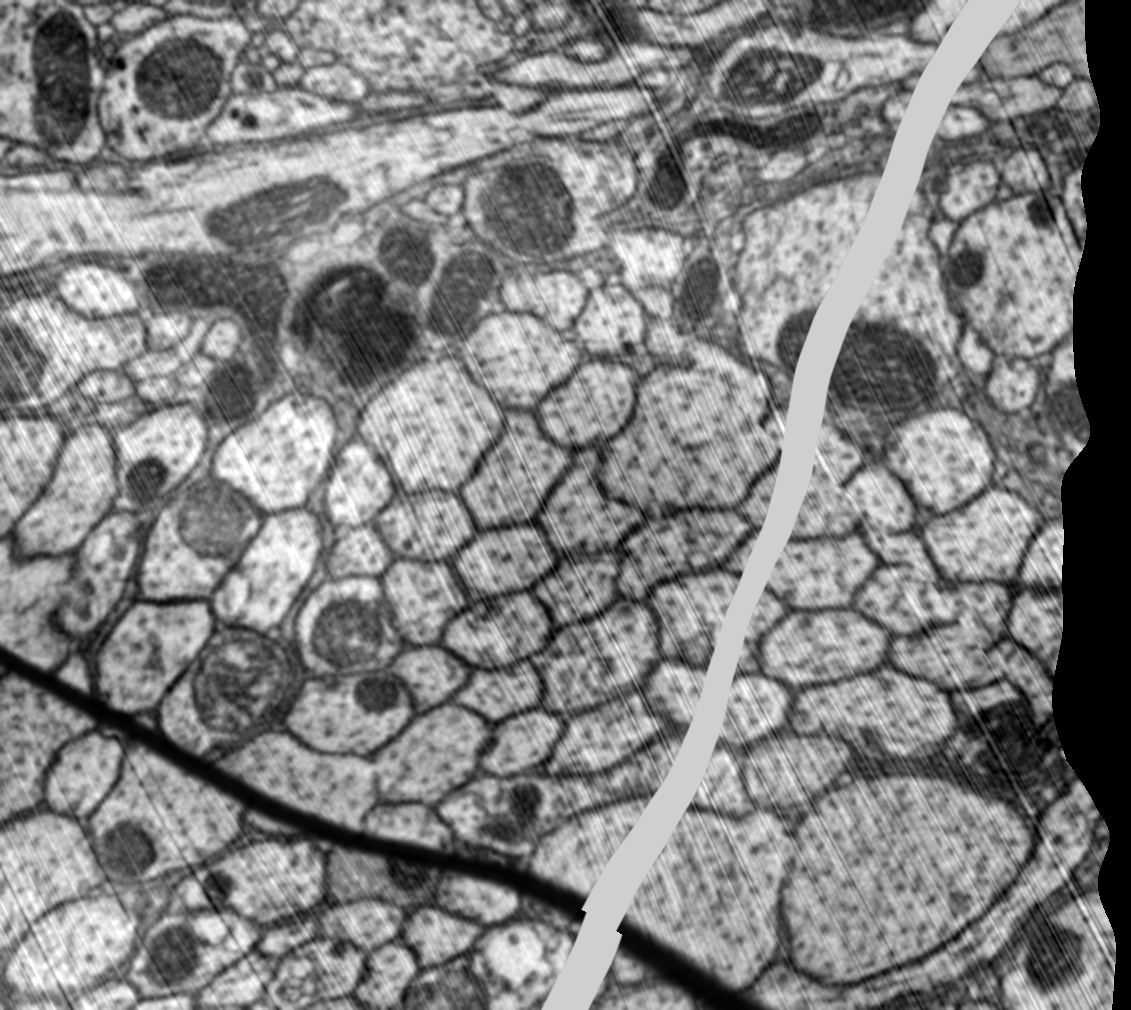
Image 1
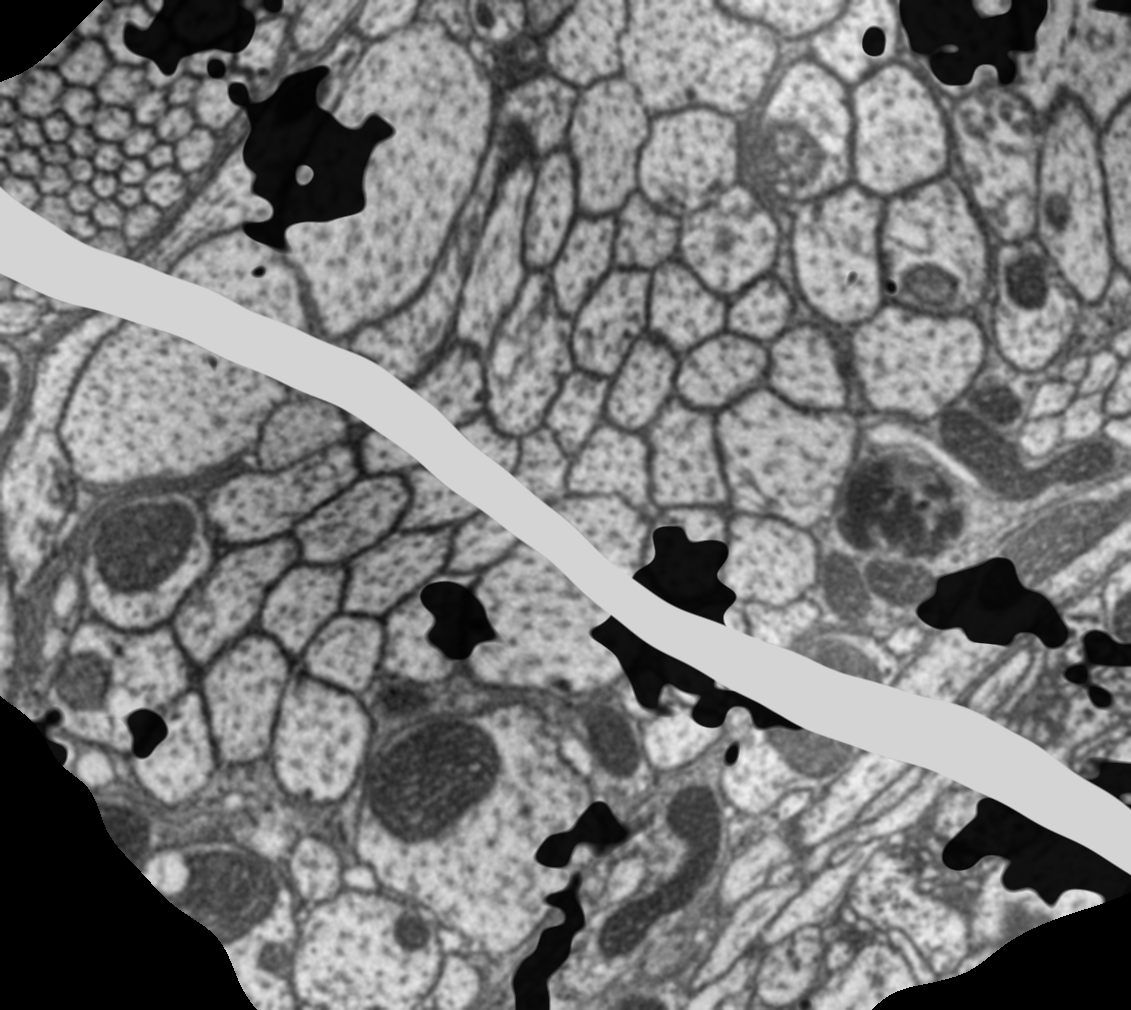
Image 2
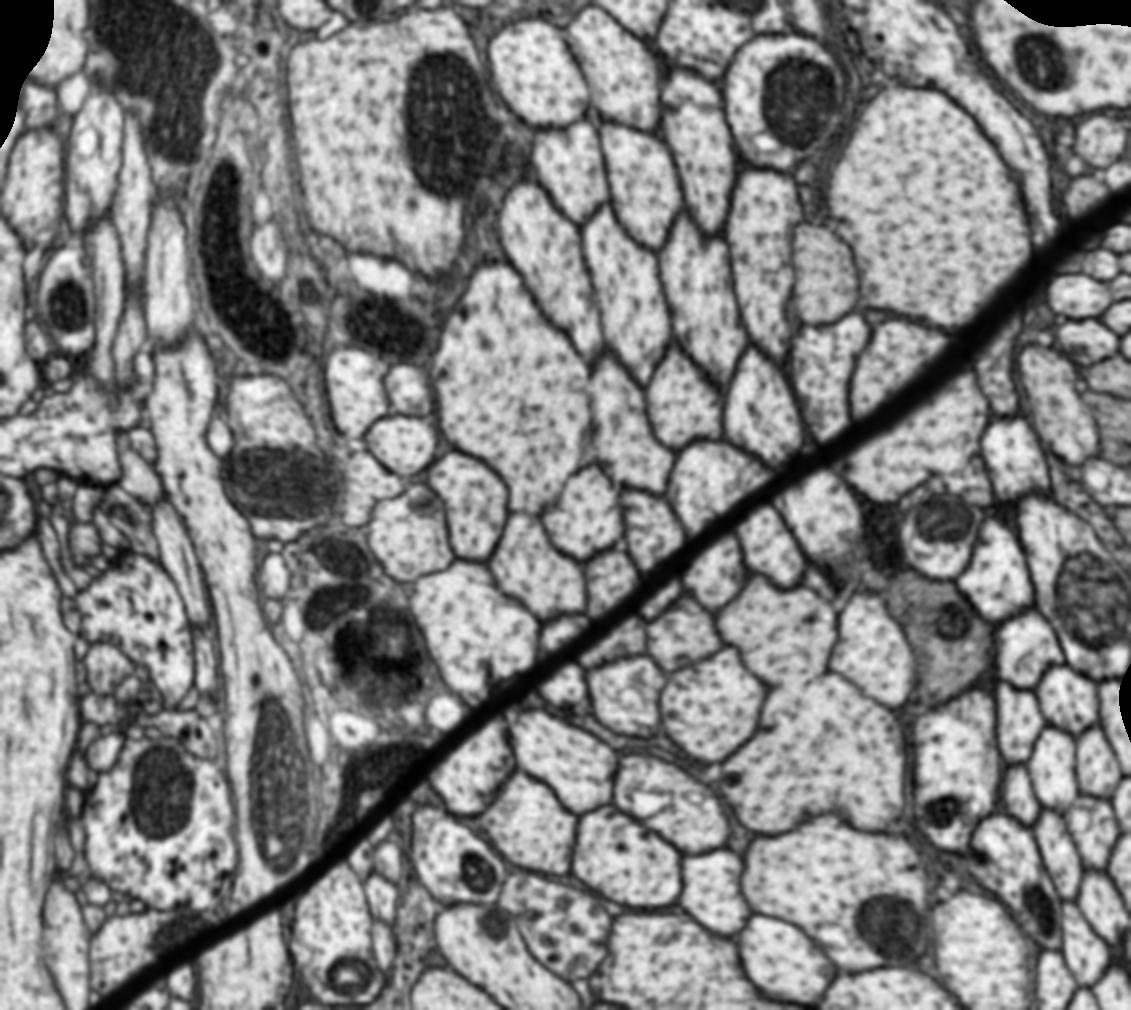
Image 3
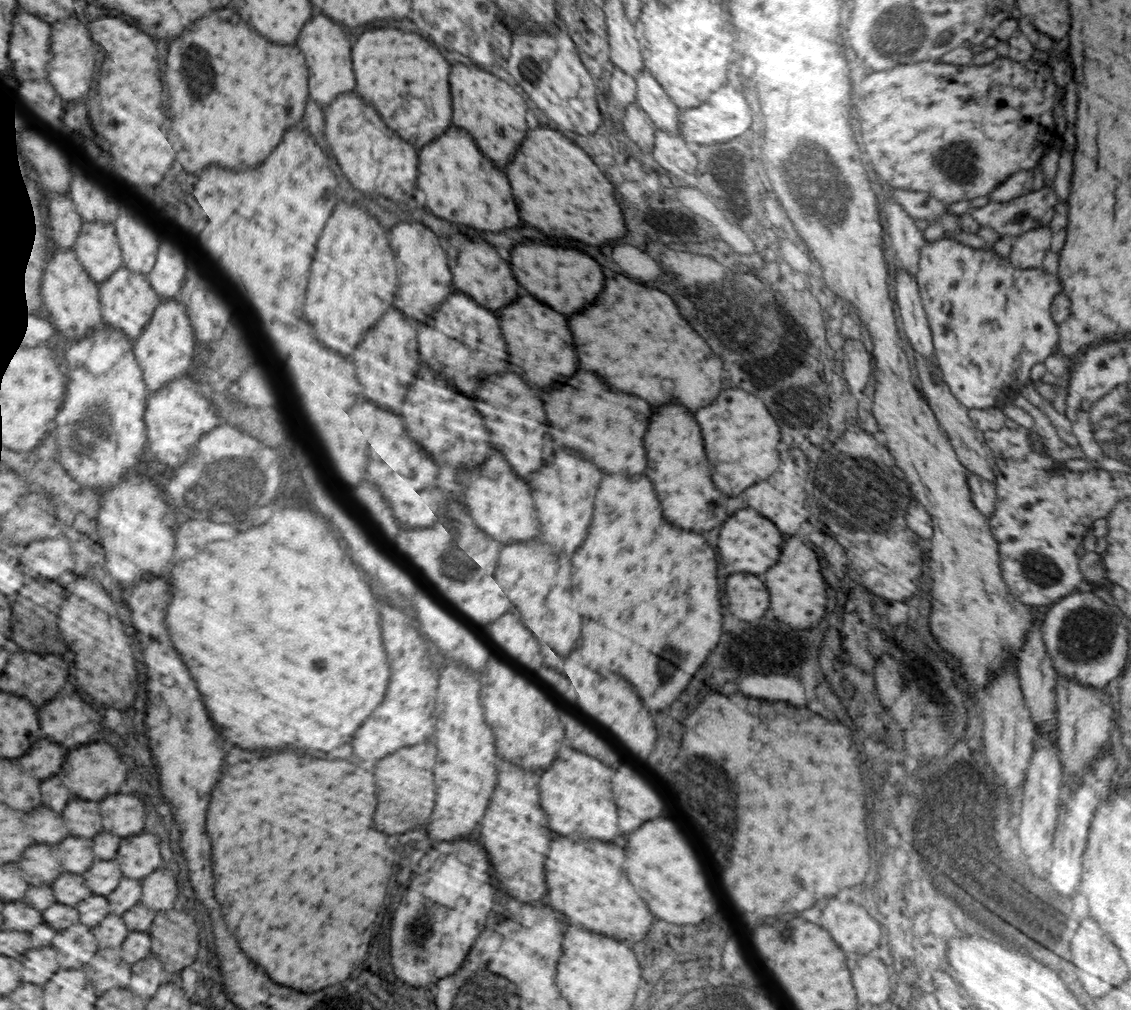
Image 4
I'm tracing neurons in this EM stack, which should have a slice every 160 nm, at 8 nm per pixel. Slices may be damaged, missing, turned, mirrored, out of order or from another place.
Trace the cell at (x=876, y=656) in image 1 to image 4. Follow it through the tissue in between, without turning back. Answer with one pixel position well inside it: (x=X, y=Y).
(x=518, y=699)

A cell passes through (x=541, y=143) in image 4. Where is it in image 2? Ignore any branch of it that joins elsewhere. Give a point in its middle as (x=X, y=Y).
(x=912, y=364)

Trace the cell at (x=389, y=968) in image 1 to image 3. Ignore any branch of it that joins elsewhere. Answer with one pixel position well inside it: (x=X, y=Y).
(x=1069, y=700)

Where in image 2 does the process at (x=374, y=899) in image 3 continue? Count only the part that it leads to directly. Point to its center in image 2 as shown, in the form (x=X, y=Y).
(x=1103, y=368)

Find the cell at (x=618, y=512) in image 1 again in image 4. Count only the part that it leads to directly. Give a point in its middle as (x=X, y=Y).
(x=565, y=490)

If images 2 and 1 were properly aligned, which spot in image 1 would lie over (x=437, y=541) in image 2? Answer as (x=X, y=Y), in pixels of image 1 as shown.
(x=722, y=562)

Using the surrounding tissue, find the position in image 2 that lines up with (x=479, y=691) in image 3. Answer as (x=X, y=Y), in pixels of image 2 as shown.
(x=850, y=411)

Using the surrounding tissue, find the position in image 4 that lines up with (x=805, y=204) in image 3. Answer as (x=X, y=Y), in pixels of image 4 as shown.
(x=412, y=843)

